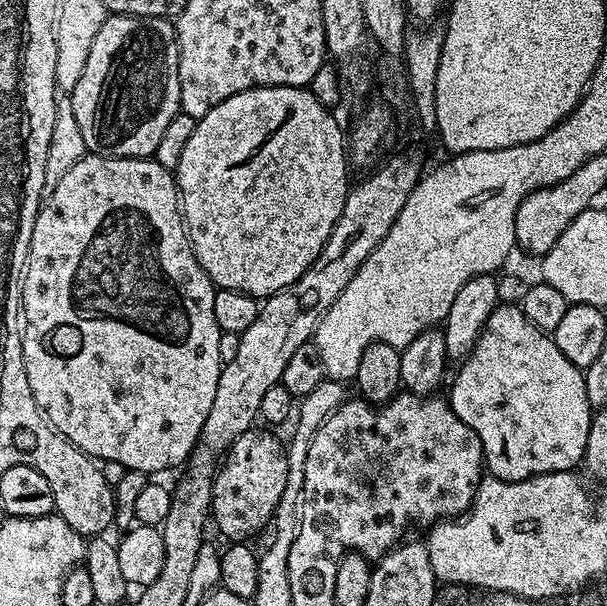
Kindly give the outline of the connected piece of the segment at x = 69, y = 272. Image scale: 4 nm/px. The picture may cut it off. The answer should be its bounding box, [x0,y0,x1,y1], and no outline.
[22,153,223,476]

